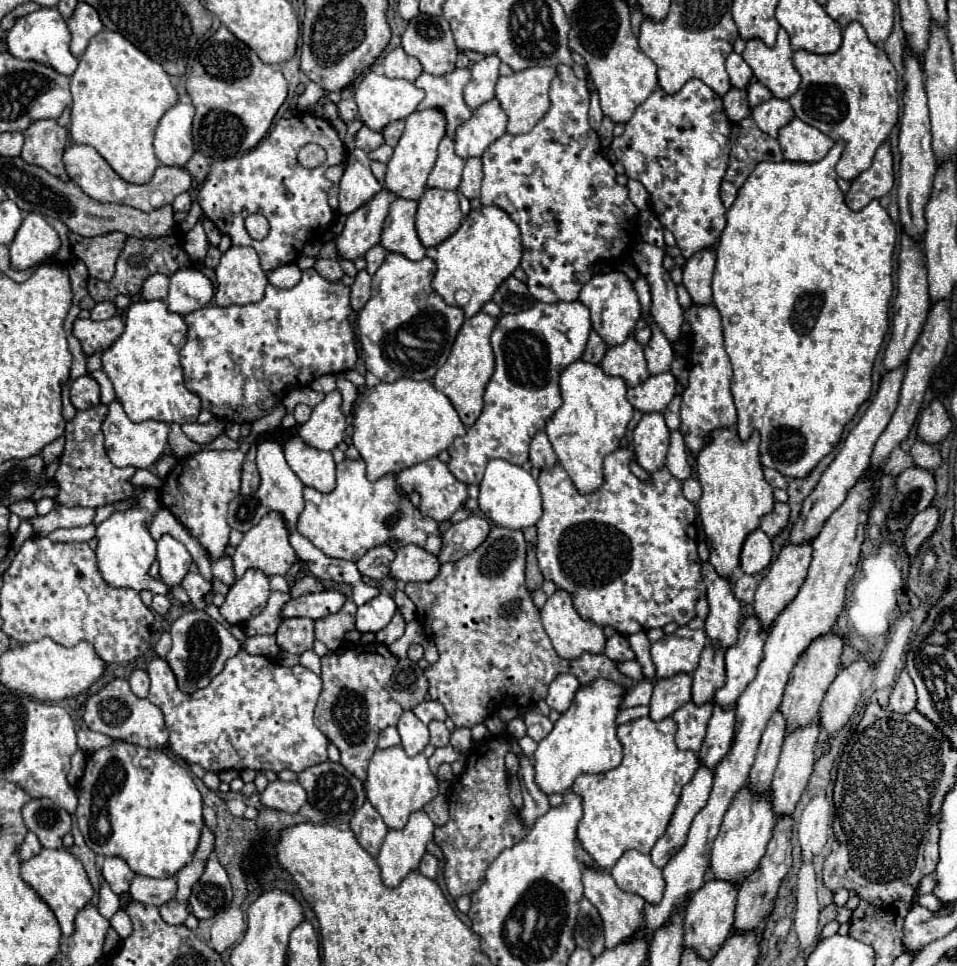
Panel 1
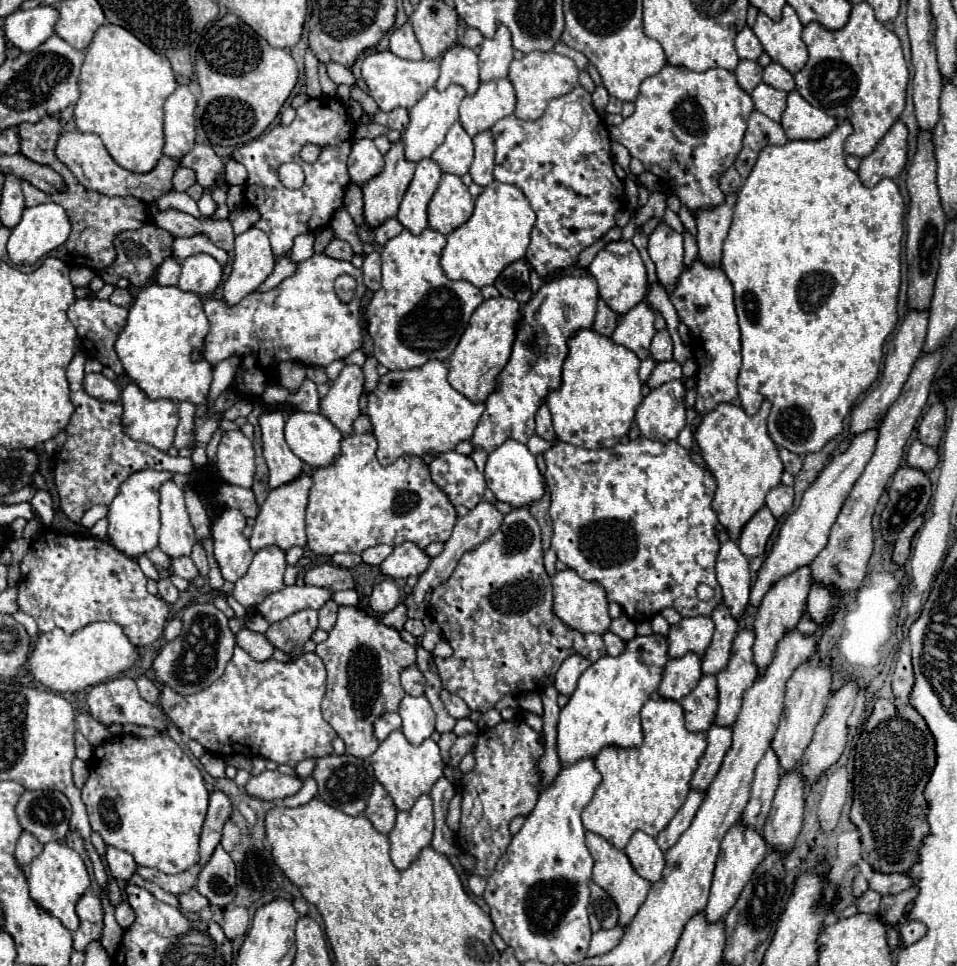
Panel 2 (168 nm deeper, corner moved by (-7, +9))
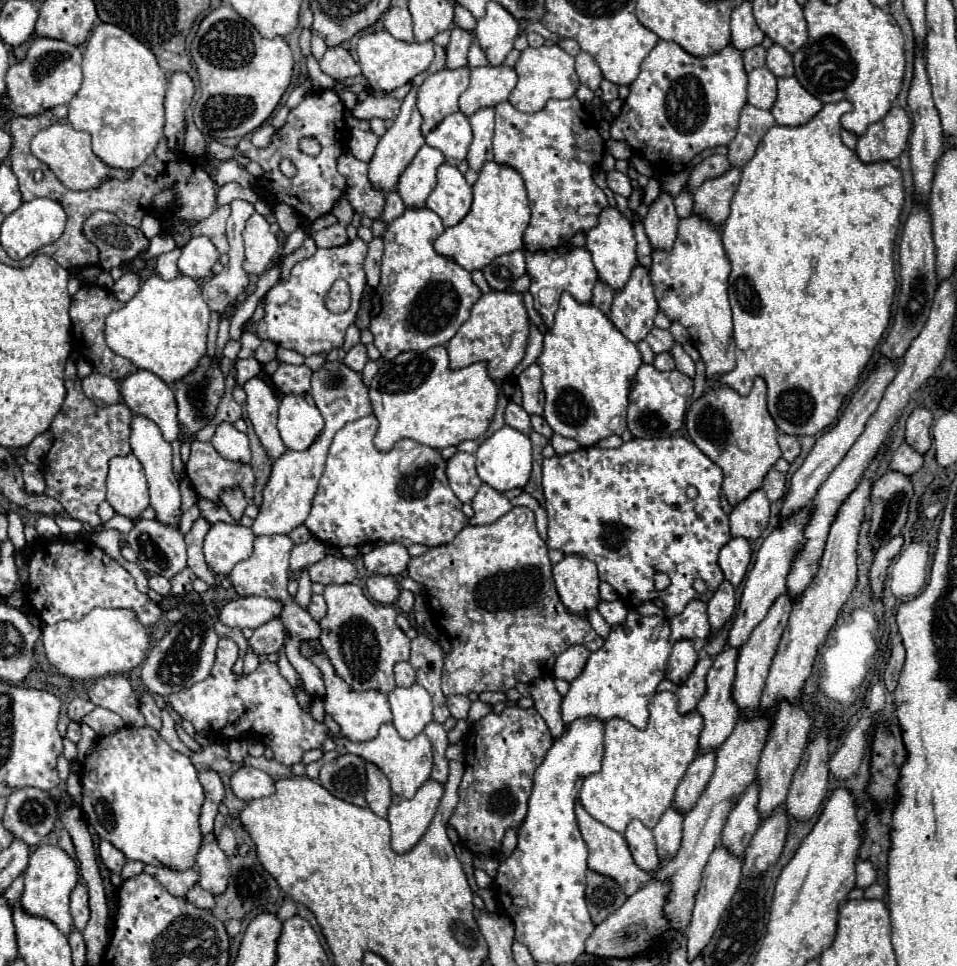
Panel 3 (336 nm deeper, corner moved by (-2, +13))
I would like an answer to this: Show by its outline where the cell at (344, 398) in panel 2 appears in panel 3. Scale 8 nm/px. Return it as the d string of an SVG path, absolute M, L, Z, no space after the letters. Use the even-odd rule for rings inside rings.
M357 344L357 346L353 346L353 348L347 352L343 364L347 364L347 368L351 368L353 372L361 372L363 366L367 364L367 360L369 360L369 358L367 358L365 346L363 346L363 344Z

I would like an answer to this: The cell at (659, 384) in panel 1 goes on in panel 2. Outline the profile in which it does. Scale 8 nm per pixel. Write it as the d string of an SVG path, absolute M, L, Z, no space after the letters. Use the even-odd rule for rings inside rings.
M668 360L668 362L658 362L658 366L654 368L648 386L650 388L658 388L660 384L668 382L668 380L676 380L682 376L682 366L676 360Z

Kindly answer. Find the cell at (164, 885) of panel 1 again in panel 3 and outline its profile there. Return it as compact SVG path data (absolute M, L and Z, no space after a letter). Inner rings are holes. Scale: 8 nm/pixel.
M145 866L145 872L151 874L173 896L185 896L187 890L191 886L195 886L199 880L197 870L193 870L193 868L179 872L179 870L171 870L171 868L163 868L163 866Z

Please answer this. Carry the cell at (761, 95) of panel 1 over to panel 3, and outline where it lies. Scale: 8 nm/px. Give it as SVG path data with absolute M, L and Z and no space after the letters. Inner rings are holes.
M773 44L767 50L767 70L775 76L775 78L787 78L793 74L793 62L791 56L777 44Z

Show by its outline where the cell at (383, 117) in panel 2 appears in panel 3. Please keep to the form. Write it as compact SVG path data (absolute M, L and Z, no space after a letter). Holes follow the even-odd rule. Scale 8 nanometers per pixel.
M367 94L357 102L357 106L351 110L353 118L357 120L371 120L371 118L381 118L381 120L393 120L399 114L401 102L393 96L371 96Z

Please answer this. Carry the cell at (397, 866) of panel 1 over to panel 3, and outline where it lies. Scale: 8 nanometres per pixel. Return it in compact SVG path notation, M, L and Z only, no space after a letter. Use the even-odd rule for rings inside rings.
M427 780L411 800L393 796L393 804L389 808L389 824L391 824L391 848L397 854L409 852L429 828L437 804L443 796L443 784Z

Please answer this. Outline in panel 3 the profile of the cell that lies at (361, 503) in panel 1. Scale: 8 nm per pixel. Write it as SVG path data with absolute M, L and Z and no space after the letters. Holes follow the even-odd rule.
M365 416L345 424L335 434L305 526L317 540L337 548L361 546L365 542L399 542L403 546L441 546L451 542L467 524L467 516L461 512L461 502L447 484L445 460L441 458L439 450L405 438L397 442L393 450L379 452L373 446L375 432L377 418Z

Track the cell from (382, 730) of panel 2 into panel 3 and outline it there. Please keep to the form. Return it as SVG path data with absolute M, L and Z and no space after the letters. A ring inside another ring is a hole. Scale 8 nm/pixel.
M317 640L311 642L313 650L317 652L315 656L311 656L311 660L321 668L323 672L323 680L325 680L325 688L327 694L323 698L325 704L325 712L331 714L335 718L335 722L341 726L341 732L351 740L351 742L365 742L365 740L373 740L379 732L379 726L385 722L391 722L391 708L387 704L387 696L381 692L351 692L347 688L347 684L333 672L333 666L329 662L329 658L325 654L321 654L321 646Z

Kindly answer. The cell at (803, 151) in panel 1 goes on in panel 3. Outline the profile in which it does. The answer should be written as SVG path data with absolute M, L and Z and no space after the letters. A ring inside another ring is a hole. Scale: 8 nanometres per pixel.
M795 76L779 78L777 88L779 88L777 102L771 108L771 114L775 116L777 124L787 124L787 126L807 124L807 120L811 120L811 116L815 116L815 112L819 112L819 108L823 108L821 100L811 96L797 82Z

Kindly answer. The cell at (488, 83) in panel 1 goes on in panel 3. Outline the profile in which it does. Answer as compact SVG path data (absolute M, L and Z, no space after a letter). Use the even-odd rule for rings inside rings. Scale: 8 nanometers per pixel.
M495 2L487 4L487 14L477 22L475 36L491 66L501 66L505 62L517 34L525 30L525 24L525 20L517 22L503 6Z

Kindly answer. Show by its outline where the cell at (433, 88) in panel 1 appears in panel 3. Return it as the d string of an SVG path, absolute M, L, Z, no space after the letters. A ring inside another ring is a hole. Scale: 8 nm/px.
M453 28L451 30L451 40L447 44L447 64L445 68L469 68L469 60L467 60L467 52L471 46L473 34L461 28Z

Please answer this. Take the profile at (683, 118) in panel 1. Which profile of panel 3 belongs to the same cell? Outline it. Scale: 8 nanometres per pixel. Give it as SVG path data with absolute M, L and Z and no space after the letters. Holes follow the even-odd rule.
M659 40L659 44L645 58L641 74L635 78L629 90L631 92L623 102L621 114L611 122L611 138L625 142L635 154L641 154L653 166L669 168L669 172L683 172L685 166L689 166L691 160L703 150L727 146L735 138L739 114L747 104L747 74L743 70L741 52L733 46L727 46L723 52L707 58L695 58L675 42Z

